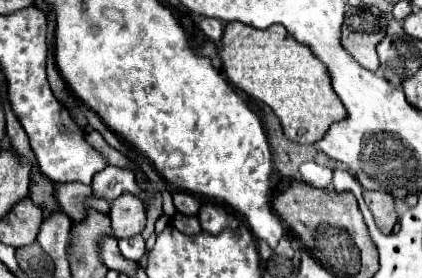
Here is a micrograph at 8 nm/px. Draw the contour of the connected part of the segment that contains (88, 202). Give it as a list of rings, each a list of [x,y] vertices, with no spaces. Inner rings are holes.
[[[55,183],[55,197],[59,197],[59,207],[71,221],[85,219],[87,209],[95,209],[103,215],[109,215],[109,203],[105,199],[95,199],[89,185]]]

